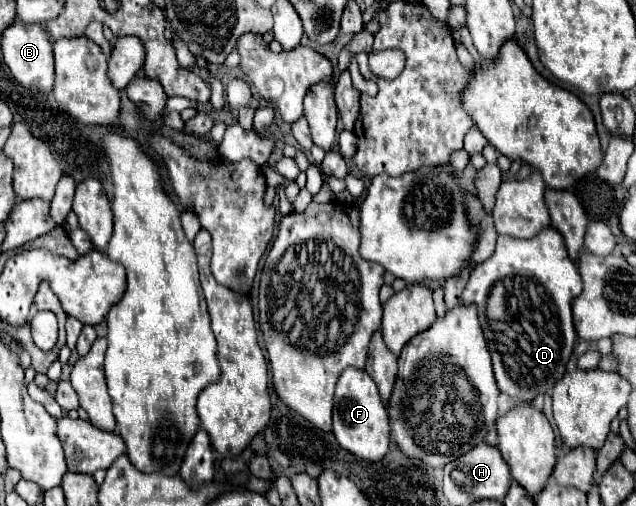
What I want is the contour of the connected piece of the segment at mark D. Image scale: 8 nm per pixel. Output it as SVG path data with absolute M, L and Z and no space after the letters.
M543 227L531 239L499 235L493 257L471 271L461 303L475 303L479 309L501 393L533 401L565 375L575 343L571 301L577 293L581 293L581 277L555 227Z

